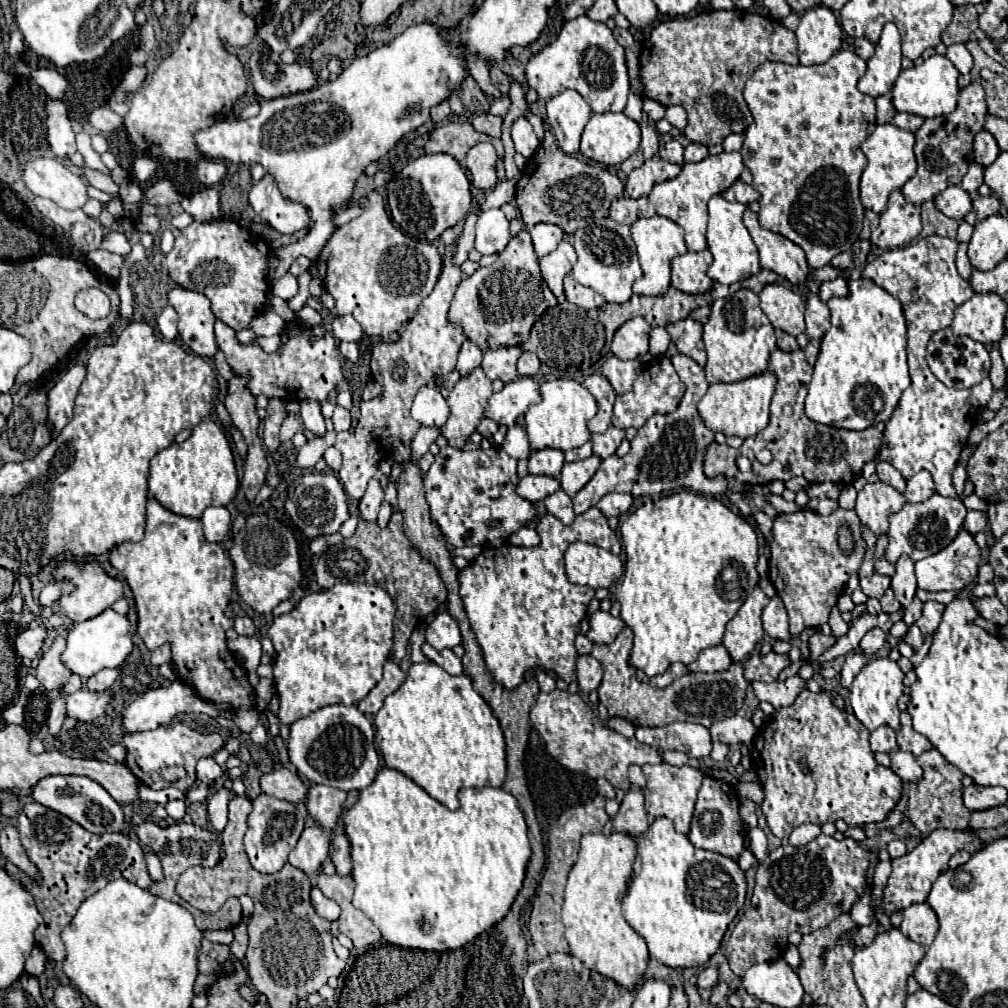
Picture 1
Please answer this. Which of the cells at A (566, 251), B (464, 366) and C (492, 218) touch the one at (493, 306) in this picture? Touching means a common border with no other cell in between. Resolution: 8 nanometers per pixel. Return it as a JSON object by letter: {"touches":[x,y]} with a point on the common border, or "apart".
{"A":{"touches":[543,278]},"B":{"touches":[475,343]},"C":{"touches":[504,247]}}

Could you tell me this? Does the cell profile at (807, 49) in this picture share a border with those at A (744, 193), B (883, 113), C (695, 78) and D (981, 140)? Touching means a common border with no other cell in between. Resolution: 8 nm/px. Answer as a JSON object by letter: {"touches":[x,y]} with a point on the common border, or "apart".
{"A":"apart","B":"apart","C":{"touches":[797,47]},"D":"apart"}

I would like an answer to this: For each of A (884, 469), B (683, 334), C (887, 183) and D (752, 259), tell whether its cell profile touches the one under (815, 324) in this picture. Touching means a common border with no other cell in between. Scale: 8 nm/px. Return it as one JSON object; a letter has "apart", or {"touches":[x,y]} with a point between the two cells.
{"A":"apart","B":"apart","C":"apart","D":"apart"}

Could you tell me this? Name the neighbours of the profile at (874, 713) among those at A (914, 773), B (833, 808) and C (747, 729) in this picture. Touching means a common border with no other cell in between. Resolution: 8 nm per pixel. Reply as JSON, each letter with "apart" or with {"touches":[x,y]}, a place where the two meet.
{"A":"apart","B":{"touches":[859,720]},"C":"apart"}

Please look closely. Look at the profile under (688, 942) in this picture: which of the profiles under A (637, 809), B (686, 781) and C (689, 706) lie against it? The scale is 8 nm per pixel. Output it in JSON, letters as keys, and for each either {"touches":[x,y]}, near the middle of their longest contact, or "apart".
{"A":{"touches":[644,831]},"B":{"touches":[673,824]},"C":"apart"}

